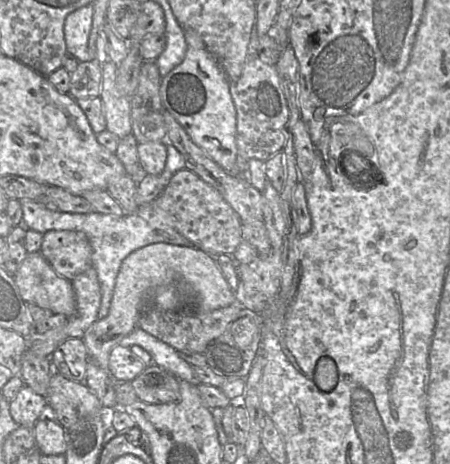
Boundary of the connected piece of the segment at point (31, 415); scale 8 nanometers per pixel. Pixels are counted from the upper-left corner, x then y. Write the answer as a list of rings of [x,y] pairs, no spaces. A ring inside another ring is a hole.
[[[24,386],[9,403],[9,412],[20,427],[33,426],[49,413],[49,403],[46,396]]]

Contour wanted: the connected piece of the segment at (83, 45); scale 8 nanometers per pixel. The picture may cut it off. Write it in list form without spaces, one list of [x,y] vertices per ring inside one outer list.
[[[84,6],[70,13],[64,23],[66,48],[72,57],[79,61],[88,61],[88,43],[93,22],[93,6]]]

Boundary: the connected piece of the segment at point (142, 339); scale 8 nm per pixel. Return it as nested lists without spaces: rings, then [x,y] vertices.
[[[140,328],[125,336],[120,344],[123,347],[139,346],[152,357],[155,365],[171,371],[177,377],[192,384],[200,384],[194,375],[194,368],[179,355],[179,351]]]

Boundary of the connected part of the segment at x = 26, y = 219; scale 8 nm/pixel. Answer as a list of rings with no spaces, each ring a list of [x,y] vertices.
[[[20,199],[20,204],[22,225],[28,230],[35,230],[43,234],[51,230],[74,230],[86,234],[92,247],[92,266],[96,270],[101,287],[98,319],[103,319],[108,314],[119,269],[123,260],[131,252],[155,243],[195,246],[177,230],[163,222],[161,216],[157,214],[156,204],[152,204],[152,202],[139,205],[136,212],[123,216],[102,214],[94,210],[86,214],[53,211],[30,199]]]

